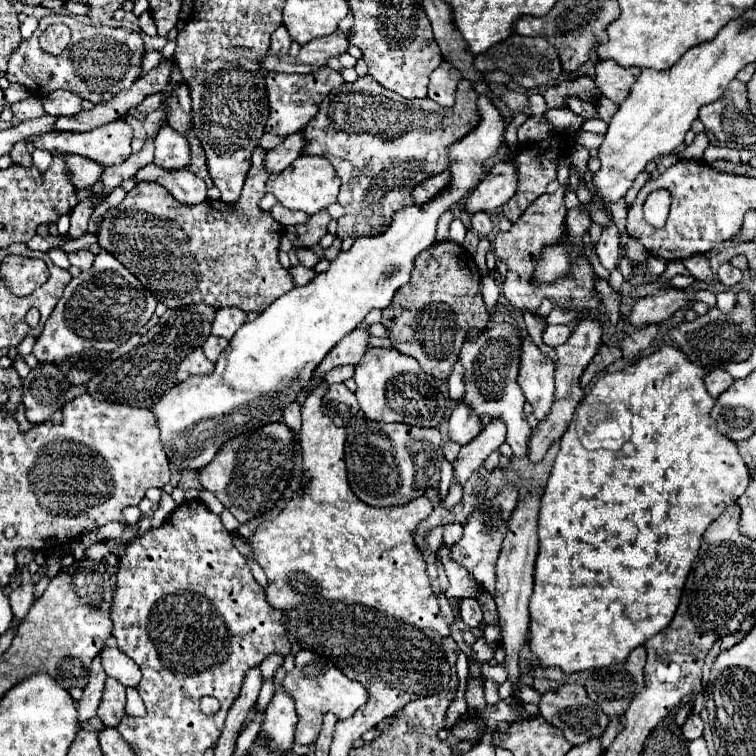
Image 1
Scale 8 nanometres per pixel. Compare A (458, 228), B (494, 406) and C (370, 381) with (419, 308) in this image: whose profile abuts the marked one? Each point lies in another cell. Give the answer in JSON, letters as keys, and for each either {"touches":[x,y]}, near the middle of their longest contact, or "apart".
{"A":{"touches":[455,242]},"B":{"touches":[460,348]},"C":{"touches":[415,360]}}

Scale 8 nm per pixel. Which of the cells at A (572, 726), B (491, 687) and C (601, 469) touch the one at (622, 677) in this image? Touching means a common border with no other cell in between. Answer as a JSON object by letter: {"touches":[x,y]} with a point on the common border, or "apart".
{"A":{"touches":[596,703]},"B":"apart","C":{"touches":[618,662]}}

